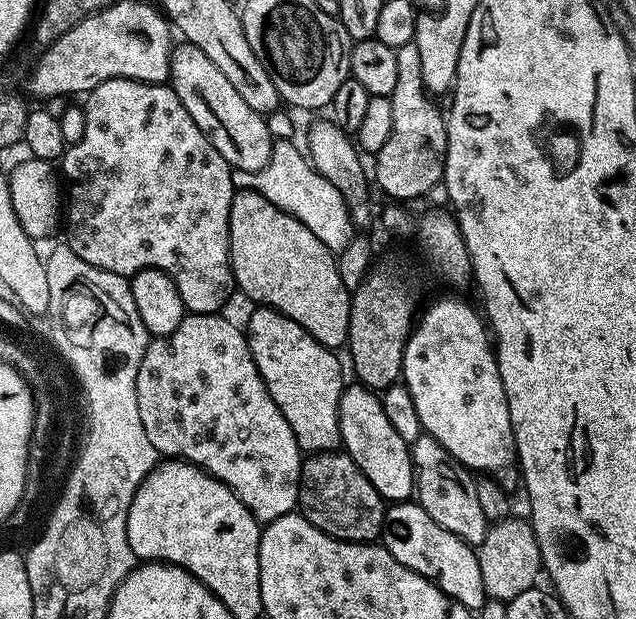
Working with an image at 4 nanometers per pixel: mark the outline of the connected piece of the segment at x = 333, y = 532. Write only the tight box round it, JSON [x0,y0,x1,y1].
[297,451,387,543]

